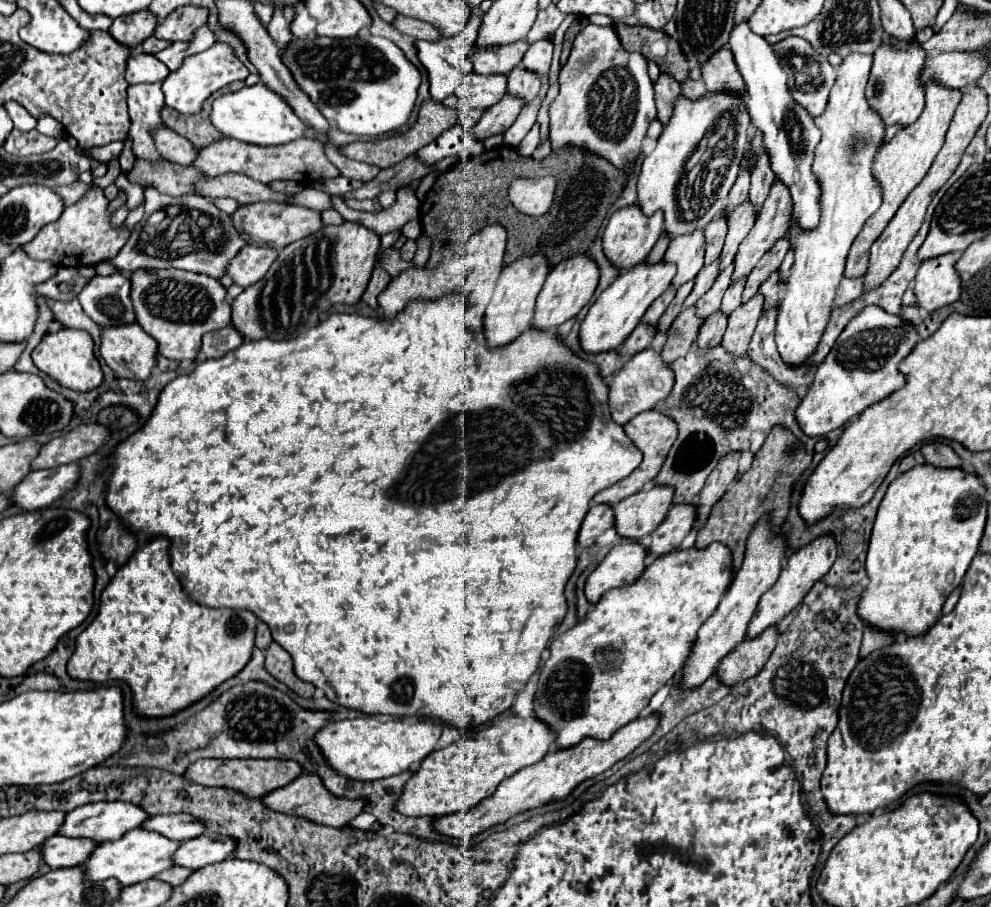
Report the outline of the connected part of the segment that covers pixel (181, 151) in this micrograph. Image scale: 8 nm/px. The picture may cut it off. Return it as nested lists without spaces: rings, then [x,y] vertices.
[[[166,127],[158,129],[154,135],[154,141],[156,141],[160,155],[172,163],[190,167],[194,159],[198,157],[198,151],[194,149],[194,145],[188,139],[184,139],[182,135],[174,133],[172,129],[166,129]]]

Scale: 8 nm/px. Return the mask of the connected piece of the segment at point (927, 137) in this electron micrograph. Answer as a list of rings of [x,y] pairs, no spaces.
[[[928,83],[926,85],[926,107],[924,107],[922,115],[918,117],[918,121],[912,123],[910,127],[900,129],[890,139],[890,143],[886,143],[882,147],[882,151],[878,151],[878,155],[874,157],[874,179],[878,179],[878,183],[882,187],[882,207],[864,223],[860,235],[852,243],[852,249],[850,249],[848,261],[846,261],[846,271],[844,271],[846,277],[862,277],[866,273],[868,251],[870,251],[872,243],[880,237],[880,233],[890,223],[890,219],[894,217],[898,207],[910,195],[910,191],[928,173],[934,157],[942,149],[944,135],[948,131],[948,125],[950,125],[950,121],[954,117],[954,111],[956,111],[960,99],[962,99],[962,93],[958,89],[946,89],[946,87],[940,87],[936,83]]]

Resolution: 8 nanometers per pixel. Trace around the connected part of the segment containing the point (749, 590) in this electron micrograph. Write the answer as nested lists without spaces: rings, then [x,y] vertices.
[[[762,519],[752,529],[752,533],[748,537],[744,563],[736,575],[734,583],[730,585],[730,591],[726,591],[716,613],[704,623],[704,627],[700,627],[700,631],[696,635],[694,647],[690,649],[690,655],[688,655],[688,659],[680,671],[680,677],[678,677],[680,689],[684,689],[684,691],[698,689],[716,671],[716,665],[720,663],[720,659],[726,657],[738,643],[744,641],[746,627],[756,611],[758,599],[762,597],[764,591],[768,591],[776,583],[780,569],[782,569],[782,561],[786,559],[786,539],[780,533],[772,535],[770,531],[772,529],[768,527],[766,519]]]

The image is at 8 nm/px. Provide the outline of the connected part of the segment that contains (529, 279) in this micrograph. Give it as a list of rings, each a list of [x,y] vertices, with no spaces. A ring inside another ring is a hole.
[[[534,255],[534,257],[522,257],[518,261],[514,261],[512,265],[504,267],[498,283],[496,283],[496,291],[492,301],[486,307],[486,315],[484,315],[484,337],[490,349],[498,349],[506,343],[512,343],[520,331],[526,331],[532,325],[532,315],[534,315],[534,303],[536,297],[542,289],[542,283],[548,275],[548,263],[542,255]]]

